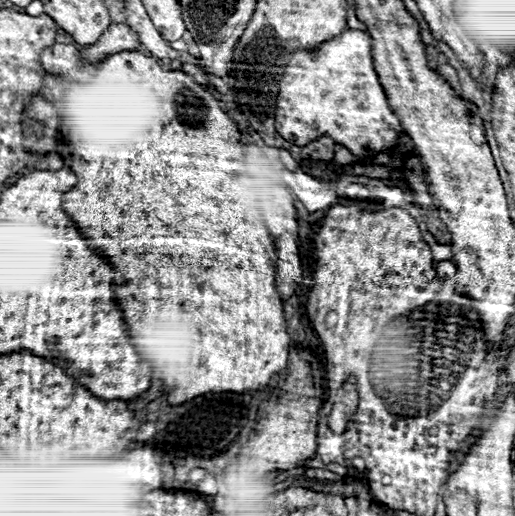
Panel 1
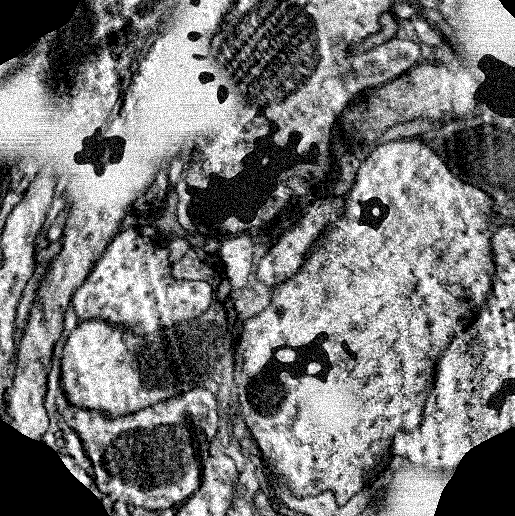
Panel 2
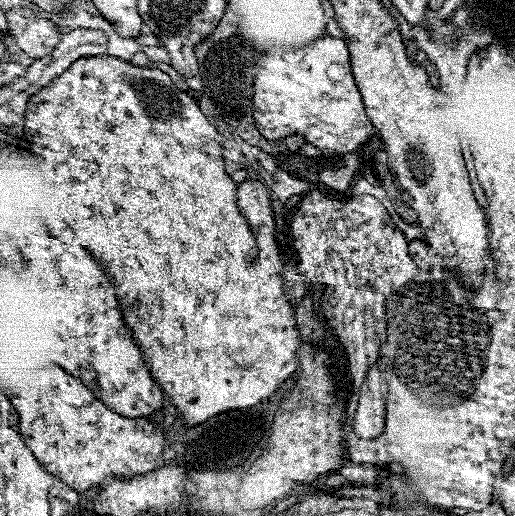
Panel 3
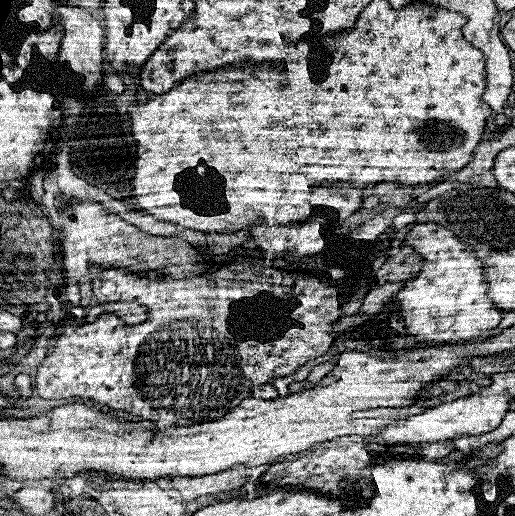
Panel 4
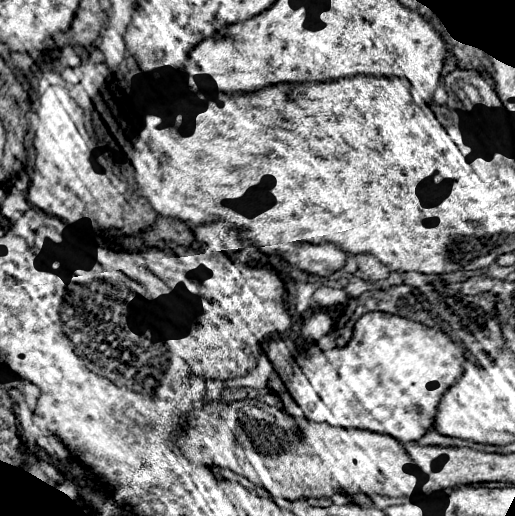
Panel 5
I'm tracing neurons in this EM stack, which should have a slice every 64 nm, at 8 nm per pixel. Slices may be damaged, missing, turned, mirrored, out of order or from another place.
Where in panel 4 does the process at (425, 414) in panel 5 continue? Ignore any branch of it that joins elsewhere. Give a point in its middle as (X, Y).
(445, 303)

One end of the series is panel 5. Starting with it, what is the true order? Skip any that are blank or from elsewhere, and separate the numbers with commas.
5, 3, 1, 2, 4

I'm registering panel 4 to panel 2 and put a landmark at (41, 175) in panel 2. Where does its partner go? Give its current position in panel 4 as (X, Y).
(425, 435)

